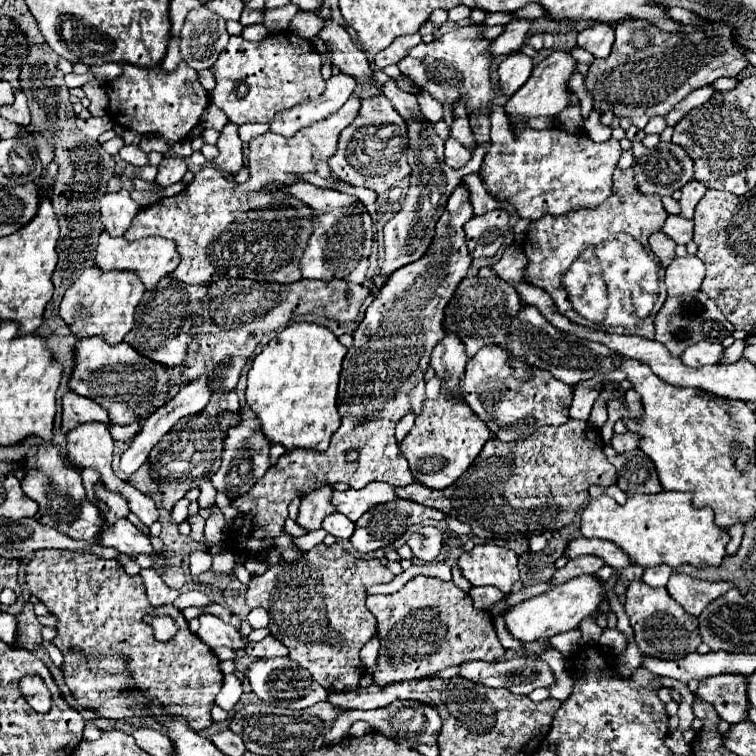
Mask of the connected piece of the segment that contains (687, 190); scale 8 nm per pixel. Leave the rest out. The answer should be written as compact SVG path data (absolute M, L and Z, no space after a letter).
M690 181L682 187L682 197L680 197L680 207L682 207L682 217L692 219L694 217L694 209L698 205L698 201L704 197L706 187L698 181Z

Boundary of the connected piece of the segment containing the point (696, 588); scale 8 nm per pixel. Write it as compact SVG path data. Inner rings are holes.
M672 575L666 589L670 593L670 597L682 605L682 609L694 617L698 617L702 613L702 609L706 605L710 605L714 599L718 599L720 595L724 595L726 591L730 591L730 587L734 587L734 583L728 581L702 581L702 579L694 579L688 575Z

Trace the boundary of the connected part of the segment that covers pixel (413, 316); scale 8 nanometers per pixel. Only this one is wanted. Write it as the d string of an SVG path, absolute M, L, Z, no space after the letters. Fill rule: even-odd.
M460 185L460 187L456 187L456 191L450 195L450 199L446 203L446 209L436 225L436 237L432 239L426 255L422 259L398 269L394 275L390 275L390 279L382 287L380 295L366 309L364 321L354 331L354 345L348 349L348 353L344 357L342 373L340 373L340 387L338 387L338 413L340 413L342 423L340 423L338 431L332 435L328 451L324 451L324 453L286 451L278 459L278 463L274 463L266 471L266 475L262 479L258 479L258 483L246 495L240 495L238 499L230 499L230 505L234 509L238 509L238 513L242 515L242 523L240 523L238 531L230 531L228 539L226 539L230 551L234 551L234 553L238 551L240 555L248 555L248 557L254 557L254 555L260 555L266 551L278 551L280 561L292 563L304 555L304 551L300 551L294 545L294 537L284 535L286 531L282 531L284 521L288 519L288 505L294 497L304 497L310 491L320 489L322 485L336 485L336 483L346 483L352 489L362 489L370 481L384 481L384 483L390 483L394 487L414 483L408 461L400 453L398 443L394 439L394 427L410 411L408 393L418 381L424 379L424 373L426 373L428 361L430 361L430 351L444 335L444 327L442 327L444 309L446 309L448 301L452 299L458 283L466 277L466 271L472 263L472 257L470 257L468 247L466 247L466 235L462 229L464 223L470 221L470 217L474 217L474 213L472 213L472 205L468 201L468 191ZM350 451L358 451L356 461L346 461L346 455Z

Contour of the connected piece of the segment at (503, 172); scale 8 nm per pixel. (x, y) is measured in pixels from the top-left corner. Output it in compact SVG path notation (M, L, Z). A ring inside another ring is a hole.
M494 107L490 119L492 119L492 127L490 127L492 147L482 161L480 179L484 183L484 189L492 197L500 201L508 201L522 219L536 221L542 215L562 215L566 211L574 211L576 207L596 207L598 203L604 203L612 195L612 173L622 155L622 147L618 139L612 137L604 143L596 143L590 137L586 137L584 131L568 133L558 127L516 131L510 127L502 107Z

